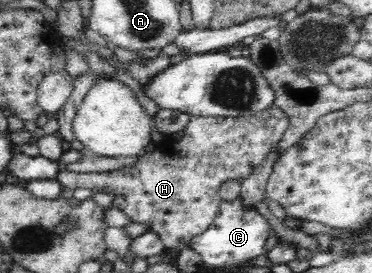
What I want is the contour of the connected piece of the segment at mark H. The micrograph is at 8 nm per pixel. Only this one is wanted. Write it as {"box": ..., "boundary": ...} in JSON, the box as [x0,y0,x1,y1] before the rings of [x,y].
{"box":[57,104,290,250],"boundary":[[[276,104],[249,118],[229,117],[196,117],[192,116],[187,124],[186,136],[174,143],[170,152],[155,149],[139,156],[137,163],[131,167],[121,167],[116,171],[106,173],[74,173],[64,170],[58,174],[57,180],[62,186],[70,189],[92,189],[94,192],[104,191],[114,193],[117,197],[125,197],[124,213],[131,220],[130,223],[145,223],[147,232],[153,232],[161,238],[167,250],[189,246],[194,236],[201,235],[210,227],[210,221],[217,215],[218,205],[221,201],[219,187],[221,183],[230,180],[239,180],[251,175],[262,162],[271,149],[275,148],[289,128],[290,120]]]}

